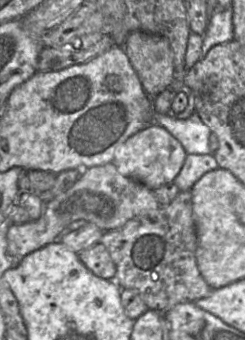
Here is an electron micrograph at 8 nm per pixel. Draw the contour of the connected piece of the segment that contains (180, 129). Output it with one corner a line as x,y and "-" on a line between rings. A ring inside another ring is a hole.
196,111
187,119
179,119
172,113
155,115
154,122
173,135
187,154
214,154
209,146
211,130

